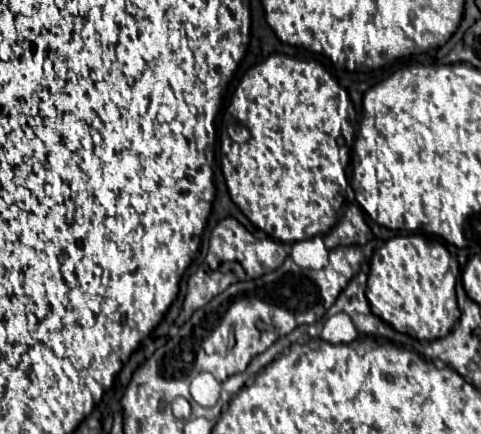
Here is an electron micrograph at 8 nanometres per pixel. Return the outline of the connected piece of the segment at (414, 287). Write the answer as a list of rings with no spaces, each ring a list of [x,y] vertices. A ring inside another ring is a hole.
[[[421,233],[398,235],[374,251],[366,297],[372,313],[390,323],[396,331],[420,341],[438,339],[448,335],[460,317],[454,291],[460,273],[457,259],[438,239],[428,239]]]

